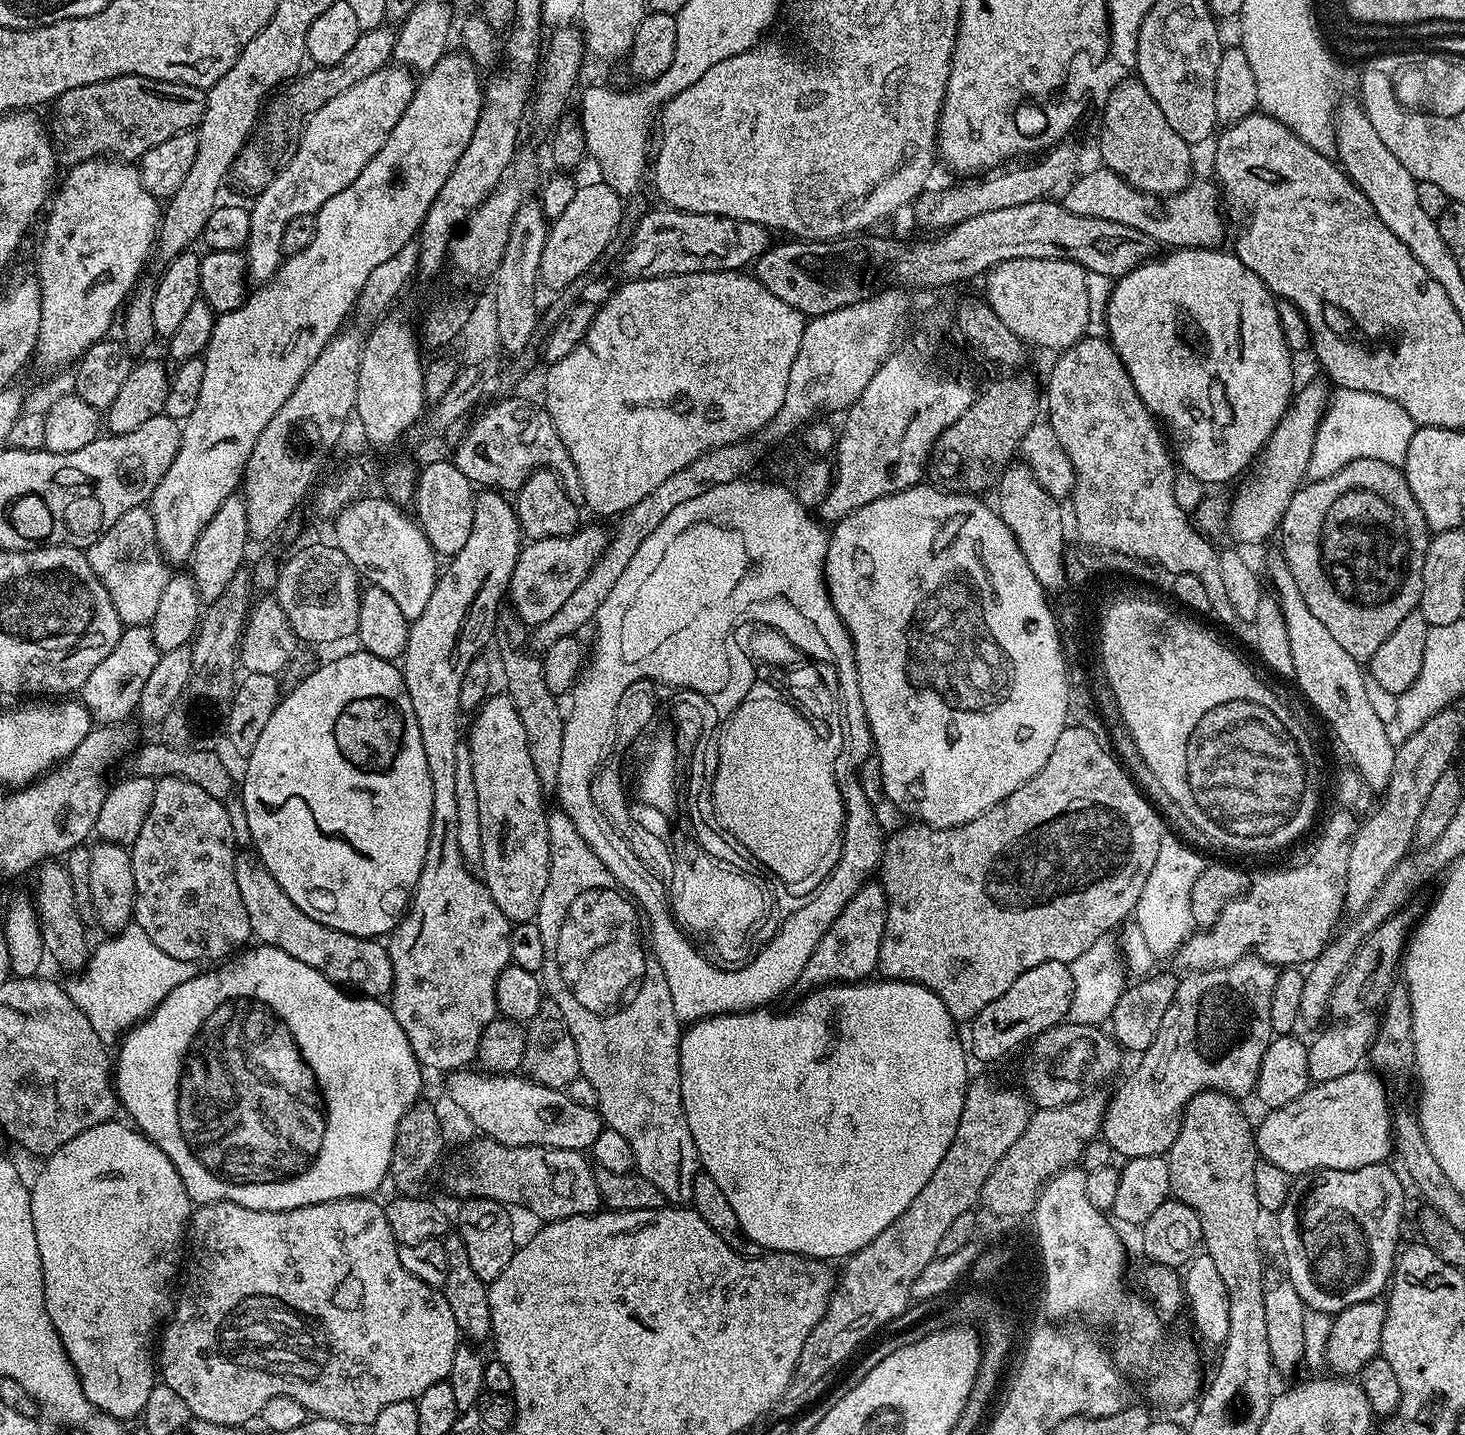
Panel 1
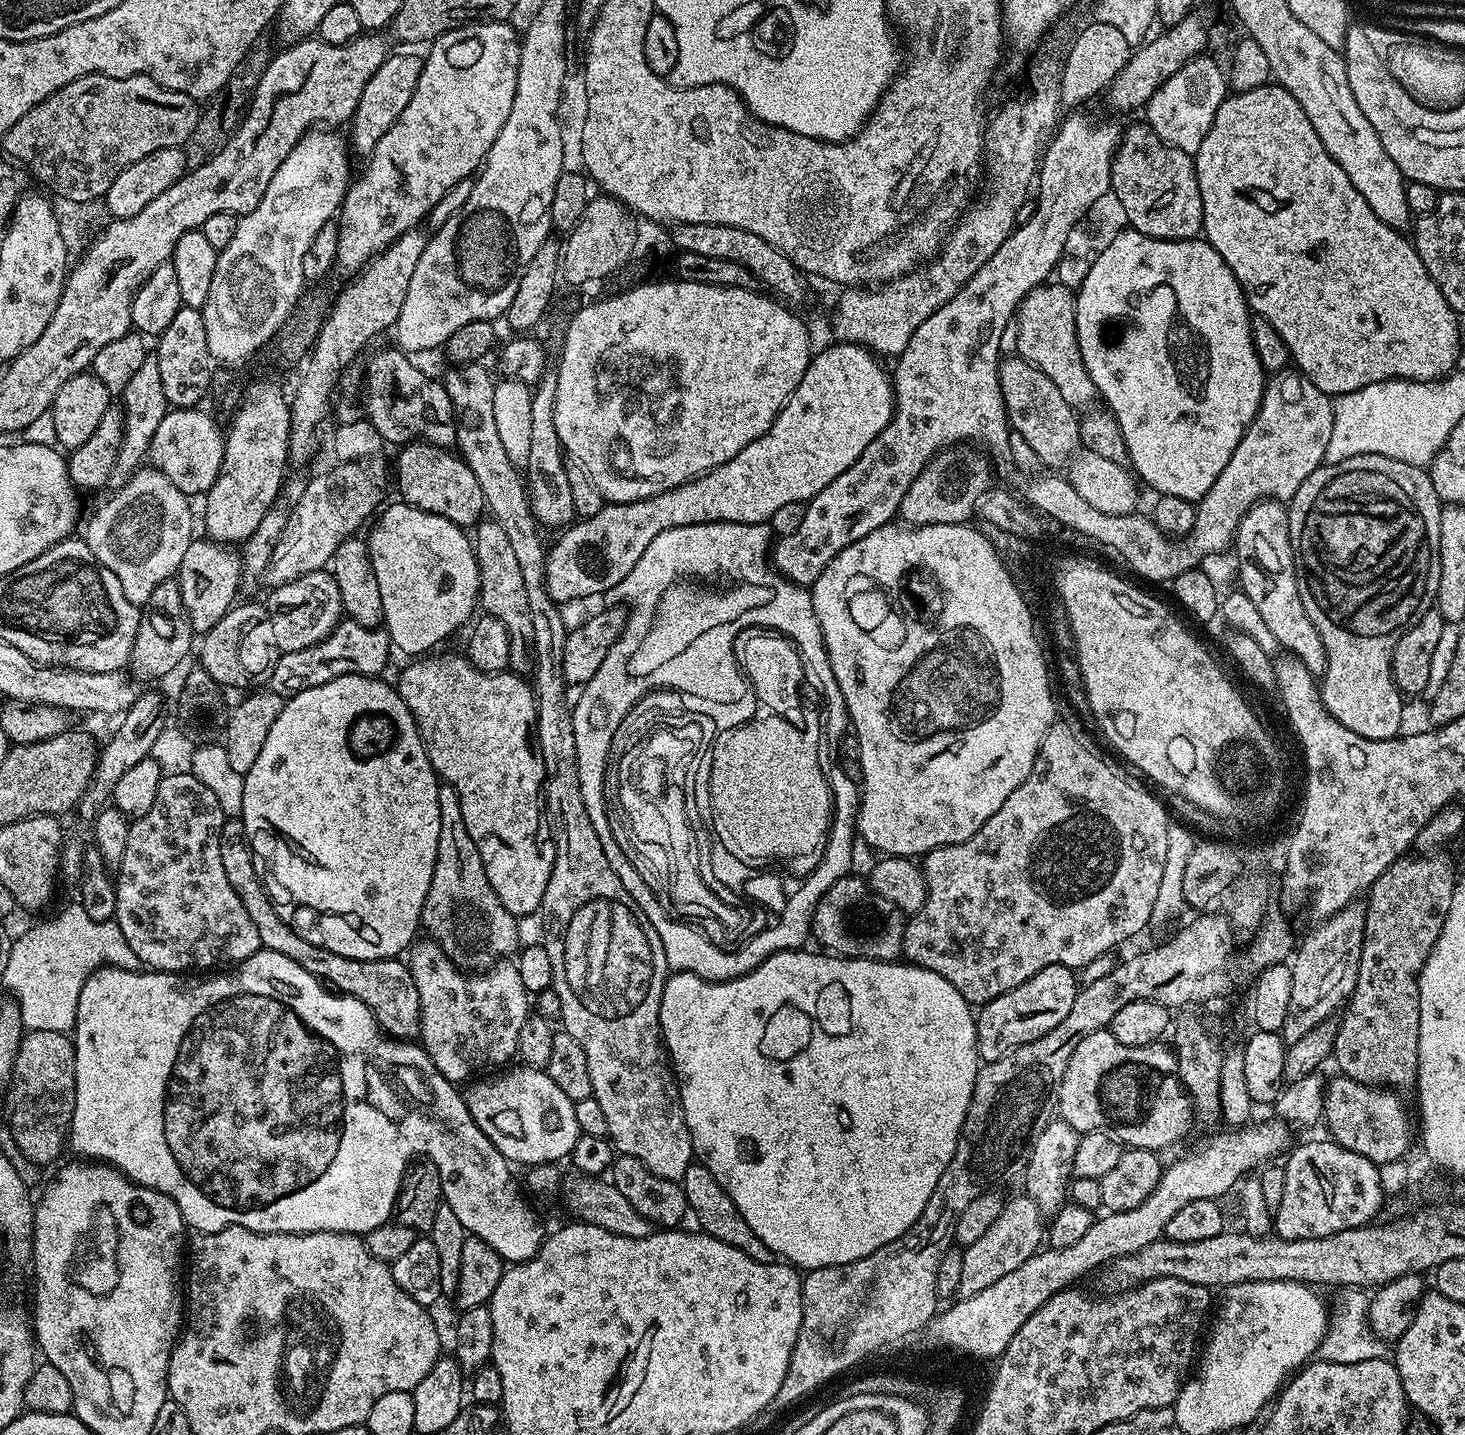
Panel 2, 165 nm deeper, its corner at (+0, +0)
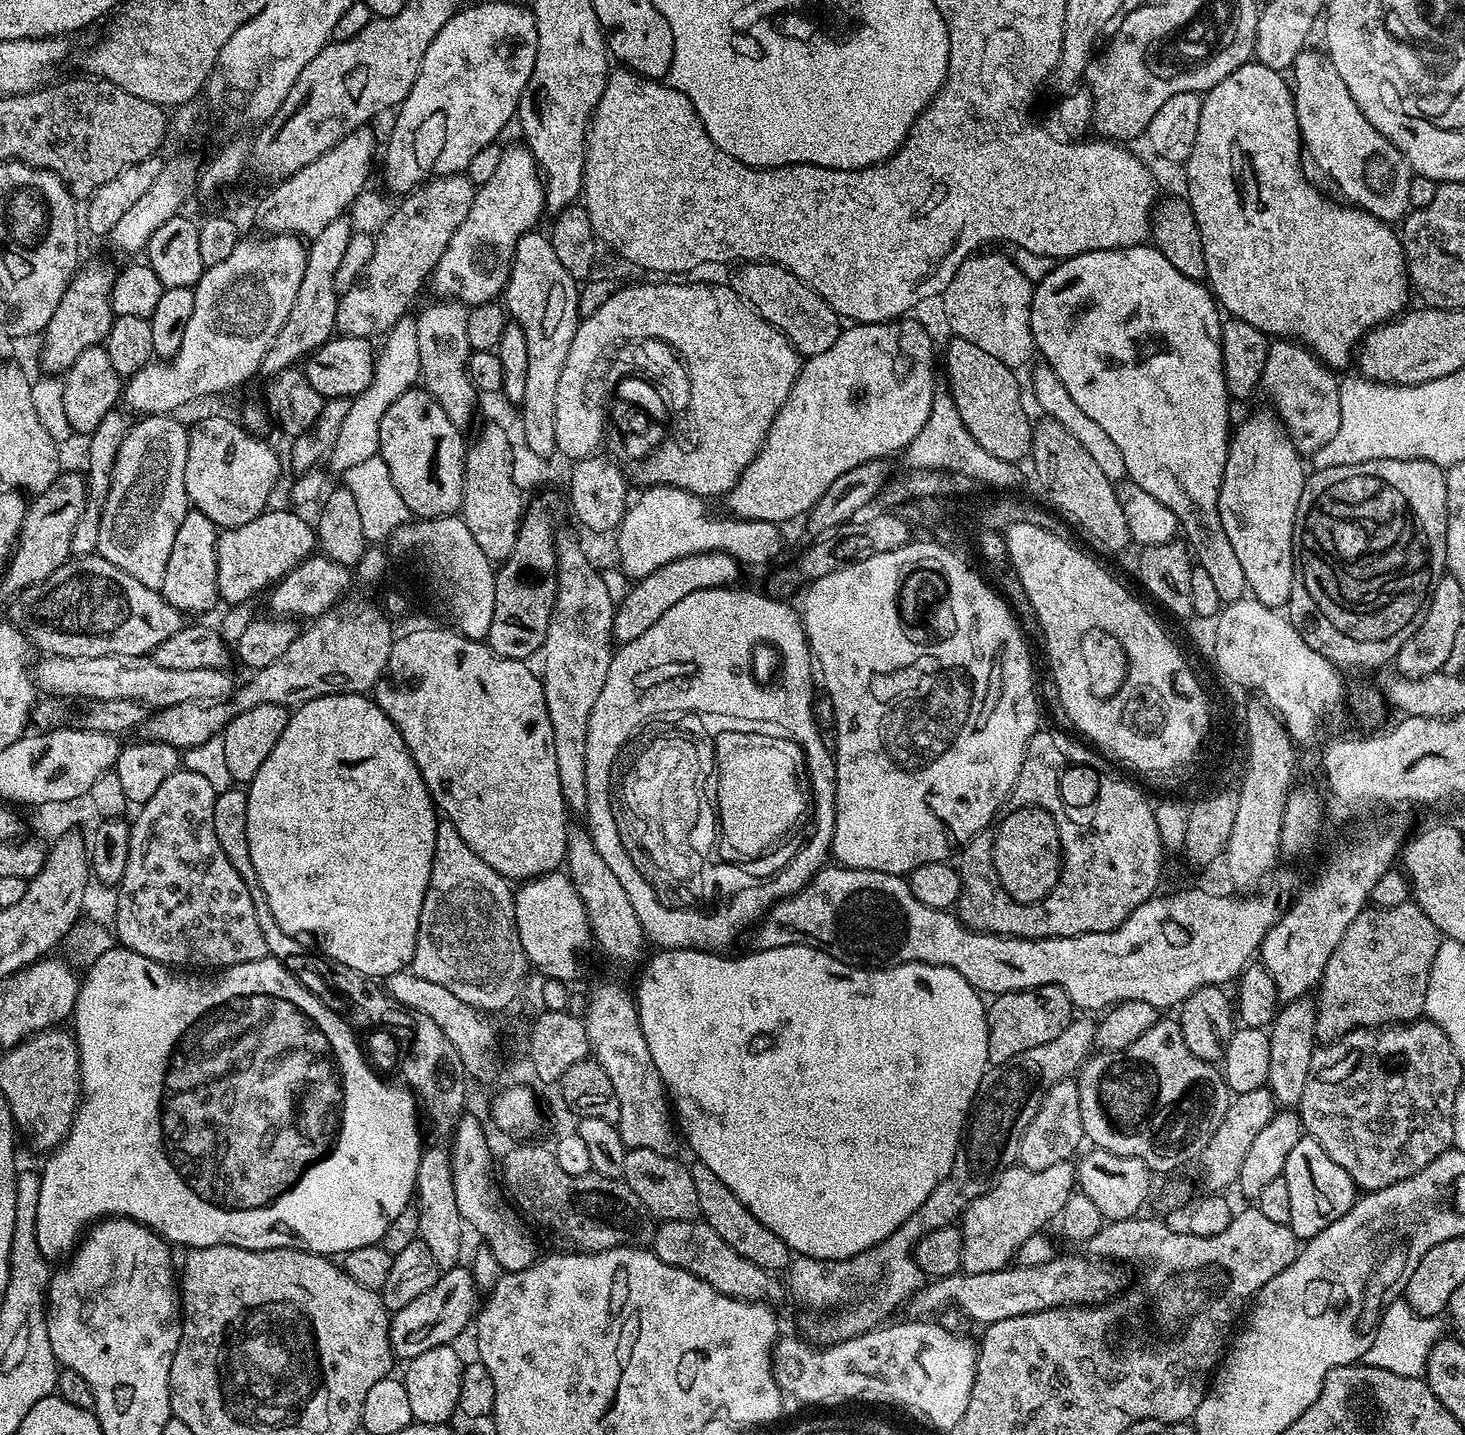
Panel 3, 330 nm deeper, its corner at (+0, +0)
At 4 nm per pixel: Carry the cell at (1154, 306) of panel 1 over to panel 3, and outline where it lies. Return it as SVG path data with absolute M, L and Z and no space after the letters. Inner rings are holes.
M1145 242L1135 244L1129 248L1107 248L1106 250L1094 250L1093 252L1083 252L1077 256L1069 256L1067 260L1061 260L1055 265L1053 272L1045 274L1035 285L1032 294L1032 309L1030 310L1030 326L1032 327L1032 337L1036 343L1036 352L1041 356L1043 363L1048 364L1058 374L1062 386L1078 402L1078 407L1098 422L1106 434L1114 441L1114 446L1122 450L1124 459L1124 470L1127 479L1133 484L1142 486L1146 494L1151 494L1162 502L1162 506L1170 506L1180 523L1180 532L1186 541L1195 563L1206 574L1210 574L1210 579L1214 582L1214 587L1218 590L1218 598L1224 604L1229 604L1235 600L1245 599L1248 592L1246 574L1242 570L1242 565L1238 563L1238 557L1234 554L1234 546L1230 546L1230 538L1226 538L1226 530L1222 530L1222 518L1218 510L1218 498L1220 497L1220 487L1222 486L1222 474L1226 470L1226 458L1228 457L1228 446L1230 443L1230 424L1228 428L1228 404L1230 397L1226 378L1224 377L1224 367L1222 366L1222 350L1220 349L1220 326L1222 323L1222 312L1218 307L1218 301L1212 295L1207 283L1199 280L1186 278L1166 258L1160 253L1159 248L1151 243Z

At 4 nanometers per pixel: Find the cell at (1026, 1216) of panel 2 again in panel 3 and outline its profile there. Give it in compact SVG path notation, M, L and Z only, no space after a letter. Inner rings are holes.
M1072 1160L1046 1166L1046 1170L1007 1168L992 1181L986 1194L970 1202L958 1221L962 1234L961 1269L973 1276L1009 1267L1016 1259L1018 1246L1022 1246L1030 1234L1045 1231L1049 1227L1047 1224L1059 1217L1062 1206L1066 1206L1066 1198L1072 1196L1076 1187L1076 1164Z

